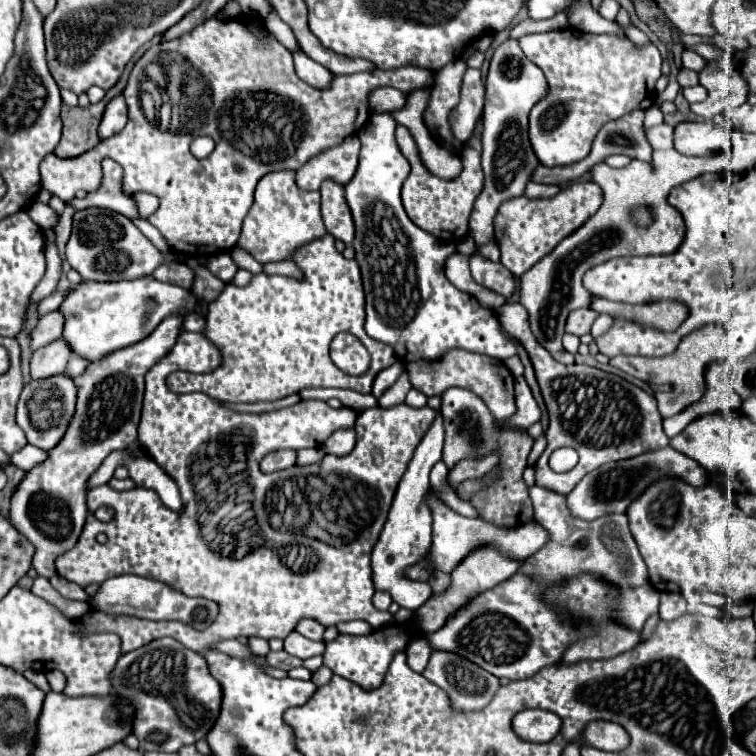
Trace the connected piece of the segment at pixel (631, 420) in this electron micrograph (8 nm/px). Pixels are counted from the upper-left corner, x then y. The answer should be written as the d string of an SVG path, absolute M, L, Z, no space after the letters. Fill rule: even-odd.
M506 302L502 308L498 308L498 320L506 334L510 338L516 338L526 348L548 408L548 446L534 468L538 486L566 496L582 480L584 474L592 472L592 466L634 458L644 452L670 446L670 438L662 430L658 402L652 394L644 392L642 388L630 384L616 374L608 374L604 370L584 364L566 366L556 362L550 352L546 352L546 348L542 348L532 336L528 326L528 314L518 302ZM560 446L572 446L580 456L578 464L566 474L556 474L548 466L548 456Z

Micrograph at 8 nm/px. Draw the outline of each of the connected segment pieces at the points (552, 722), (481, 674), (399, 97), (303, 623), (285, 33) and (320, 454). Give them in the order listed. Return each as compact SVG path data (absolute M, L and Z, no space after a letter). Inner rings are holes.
M522 710L512 724L514 732L528 742L550 742L562 728L562 722L546 710Z
M432 652L430 662L422 674L448 694L452 708L458 712L482 710L500 688L500 680L494 674L490 674L490 672L482 670L480 666L476 666L474 662L468 662L468 660L460 658L458 654L450 654L450 652Z
M378 88L370 94L370 110L372 112L392 112L406 106L406 94L396 88Z
M302 618L302 620L298 622L296 630L298 630L302 636L306 636L306 638L310 638L310 640L316 640L316 642L320 642L320 640L322 640L322 634L324 634L322 624L318 624L318 620L310 620L310 618Z
M272 12L266 20L264 20L264 26L274 34L274 38L280 42L280 44L284 44L288 50L298 50L298 44L296 44L296 38L294 38L294 34L292 34L292 30L280 20L280 16L276 14L276 12Z
M304 448L304 450L298 450L296 456L298 456L298 460L296 460L298 466L308 466L308 464L320 462L326 456L326 452L324 452L324 448Z

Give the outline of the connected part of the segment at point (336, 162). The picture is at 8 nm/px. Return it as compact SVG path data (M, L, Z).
M348 136L340 146L336 148L330 148L314 158L310 158L300 170L296 170L296 184L298 188L302 190L318 190L320 184L326 180L326 178L332 178L332 180L338 180L340 184L346 184L350 182L356 172L358 166L358 152L360 152L361 143L356 136Z

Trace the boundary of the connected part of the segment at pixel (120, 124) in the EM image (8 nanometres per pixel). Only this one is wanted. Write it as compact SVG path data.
M118 94L118 96L114 96L114 98L106 104L102 122L100 122L100 126L98 126L98 136L100 136L100 138L108 138L108 136L112 136L112 134L118 134L118 132L126 126L126 120L128 120L126 100L124 100L124 94Z

